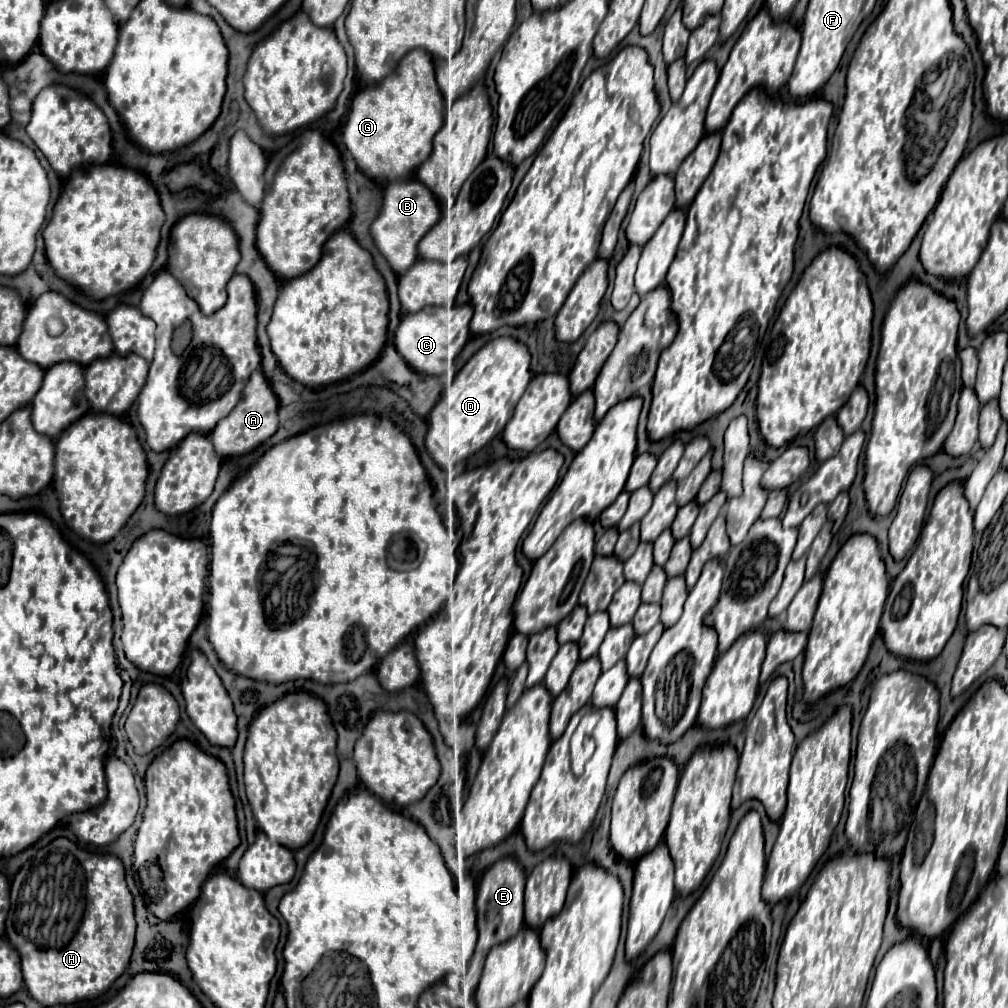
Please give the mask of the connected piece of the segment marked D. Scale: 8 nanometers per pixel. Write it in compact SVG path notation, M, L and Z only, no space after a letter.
M496 338L484 344L454 376L452 384L444 388L436 408L428 414L428 434L426 434L426 448L434 462L440 468L450 468L460 460L466 460L470 454L480 450L484 444L488 444L510 420L516 402L524 394L528 382L532 378L530 372L530 356L524 342L518 342L514 338Z

